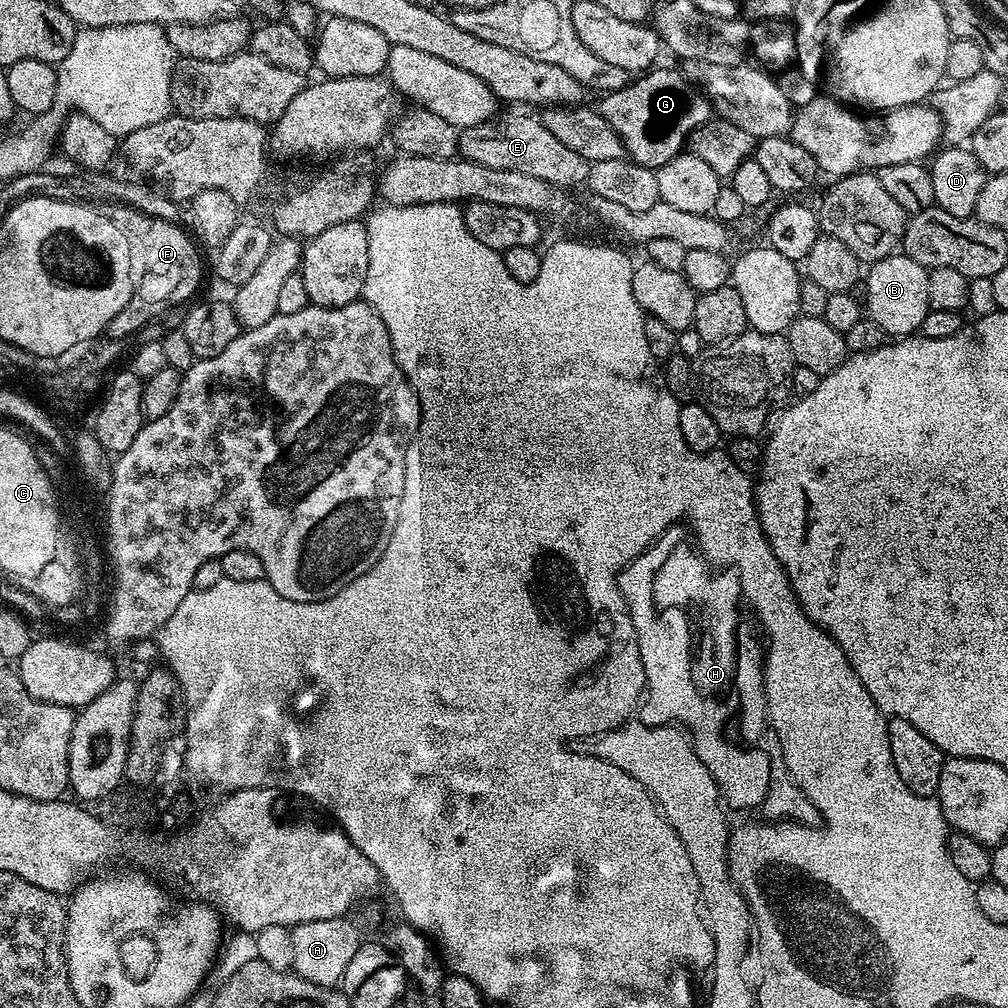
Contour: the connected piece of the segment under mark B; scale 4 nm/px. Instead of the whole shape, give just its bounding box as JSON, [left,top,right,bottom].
[862,254,929,338]

